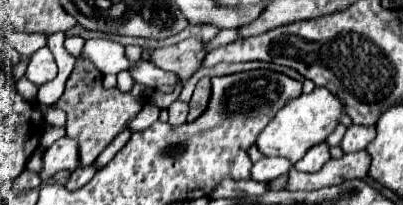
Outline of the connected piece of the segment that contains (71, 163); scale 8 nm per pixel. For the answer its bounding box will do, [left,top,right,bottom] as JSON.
[41,136,79,180]

